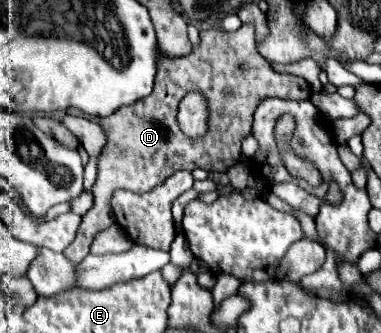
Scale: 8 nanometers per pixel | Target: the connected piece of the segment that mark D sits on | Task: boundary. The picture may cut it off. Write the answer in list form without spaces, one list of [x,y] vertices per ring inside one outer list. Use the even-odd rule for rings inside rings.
[[[242,25],[234,33],[226,33],[226,31],[218,31],[218,29],[202,31],[200,33],[200,47],[194,47],[192,53],[186,55],[186,57],[170,59],[170,57],[160,55],[158,57],[158,73],[156,73],[156,81],[154,81],[154,91],[148,97],[136,101],[134,105],[120,107],[116,113],[112,113],[108,117],[100,117],[100,119],[84,115],[78,109],[68,109],[66,111],[68,115],[80,115],[80,117],[88,117],[90,121],[98,121],[104,127],[104,131],[108,133],[108,145],[104,147],[104,153],[100,155],[100,161],[98,161],[98,179],[96,179],[96,185],[92,189],[92,193],[94,193],[94,207],[88,211],[88,215],[82,217],[82,225],[80,225],[78,235],[72,241],[72,245],[68,245],[66,257],[72,263],[80,263],[90,253],[90,245],[92,245],[94,237],[100,231],[104,231],[110,225],[114,225],[112,211],[110,211],[110,197],[112,197],[114,189],[152,191],[156,185],[162,185],[172,173],[176,173],[180,169],[194,171],[194,169],[200,167],[200,169],[206,169],[206,171],[226,173],[230,167],[238,165],[240,163],[242,139],[252,135],[252,115],[254,115],[254,109],[256,109],[258,101],[264,99],[264,97],[309,100],[310,85],[302,77],[274,71],[272,65],[264,57],[260,57],[260,53],[256,51],[254,27],[252,25]],[[190,91],[200,91],[204,95],[206,103],[208,103],[208,131],[200,139],[190,139],[188,135],[184,135],[182,129],[178,127],[178,119],[176,119],[178,105],[184,99],[184,95],[190,93]]]

